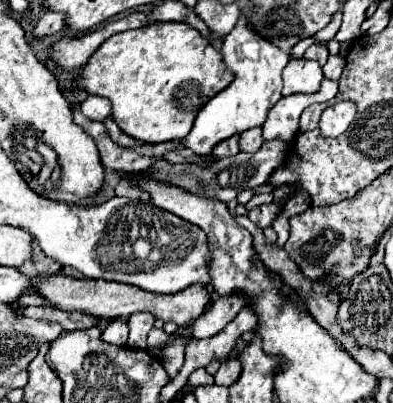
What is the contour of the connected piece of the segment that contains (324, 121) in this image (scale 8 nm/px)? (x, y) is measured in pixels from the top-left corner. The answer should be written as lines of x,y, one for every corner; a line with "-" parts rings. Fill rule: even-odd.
339,101
327,107
319,119
319,129
323,137
339,137
357,117
355,101

